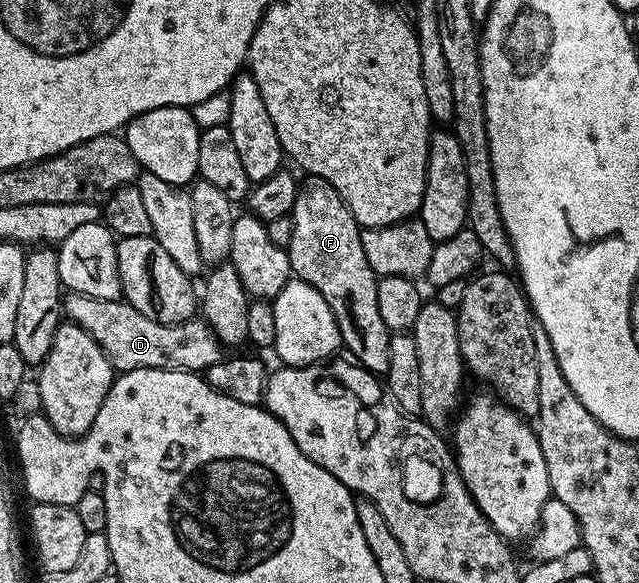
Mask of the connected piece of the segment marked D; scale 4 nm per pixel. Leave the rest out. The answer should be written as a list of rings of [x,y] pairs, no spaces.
[[[72,292],[64,295],[63,314],[68,321],[86,330],[96,340],[117,372],[135,368],[204,372],[223,357],[221,342],[204,320],[168,326],[143,316],[143,312],[139,312],[130,302],[99,300]]]

